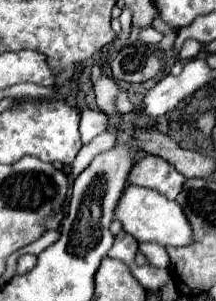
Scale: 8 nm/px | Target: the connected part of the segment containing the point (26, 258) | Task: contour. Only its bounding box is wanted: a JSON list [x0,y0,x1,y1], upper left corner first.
[17,255,37,275]

